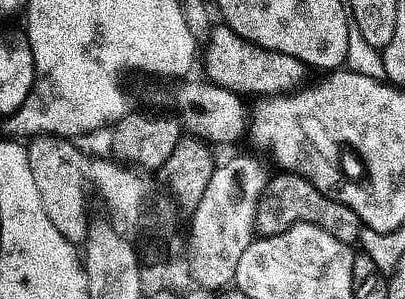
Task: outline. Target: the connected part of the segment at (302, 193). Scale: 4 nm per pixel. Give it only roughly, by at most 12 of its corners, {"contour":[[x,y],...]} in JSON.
{"contour":[[282,172],[258,209],[257,233],[317,225],[344,245],[360,242],[355,211],[306,178]]}

